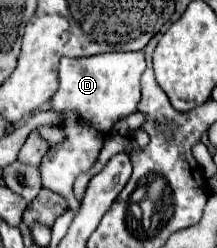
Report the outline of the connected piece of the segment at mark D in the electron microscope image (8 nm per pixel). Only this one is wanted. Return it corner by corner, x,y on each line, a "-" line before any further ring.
144,50
138,52
110,52
88,58
62,58
60,60
60,86
52,96
50,106
60,116
64,140
50,144
40,164
42,186
60,194
68,202
68,210
78,212
82,200
74,196
74,180
86,174
100,156
106,136
114,130
116,122
128,118
140,104
140,76
146,70

